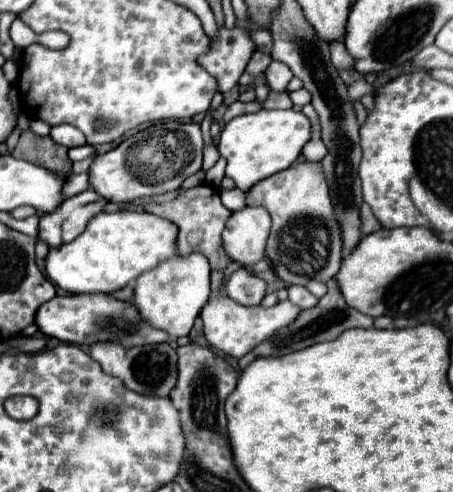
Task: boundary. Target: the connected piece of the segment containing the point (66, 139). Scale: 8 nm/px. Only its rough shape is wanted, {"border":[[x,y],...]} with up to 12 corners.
{"border":[[59,124],[51,128],[51,138],[67,148],[83,146],[81,130]]}

